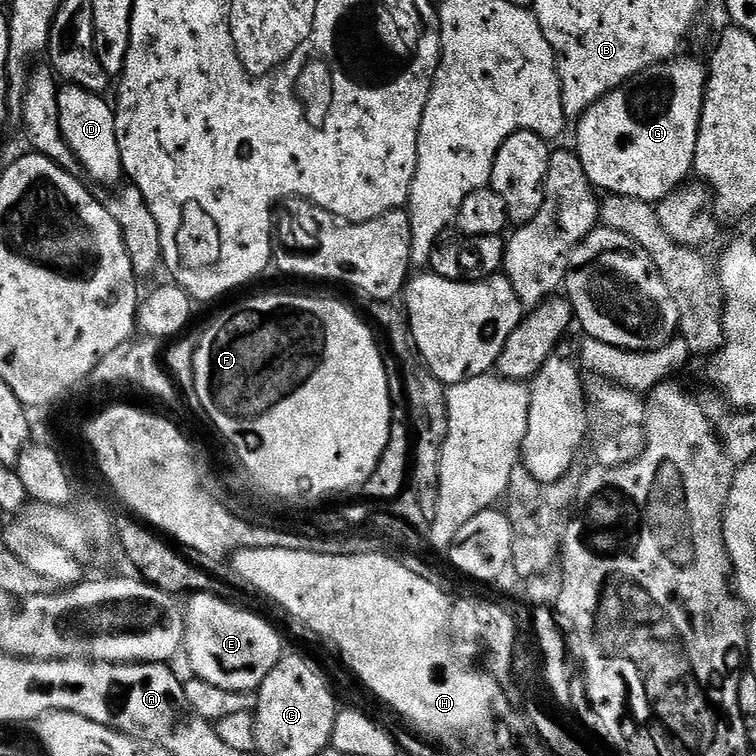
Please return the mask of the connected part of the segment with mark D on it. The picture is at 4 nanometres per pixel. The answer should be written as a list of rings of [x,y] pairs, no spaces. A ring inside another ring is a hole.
[[[75,86],[61,87],[58,94],[60,129],[70,150],[74,152],[78,162],[82,162],[84,176],[89,181],[97,180],[98,183],[104,184],[100,186],[116,186],[124,176],[124,167],[116,137],[116,114],[113,105],[109,101],[107,104],[104,99],[103,95]]]

